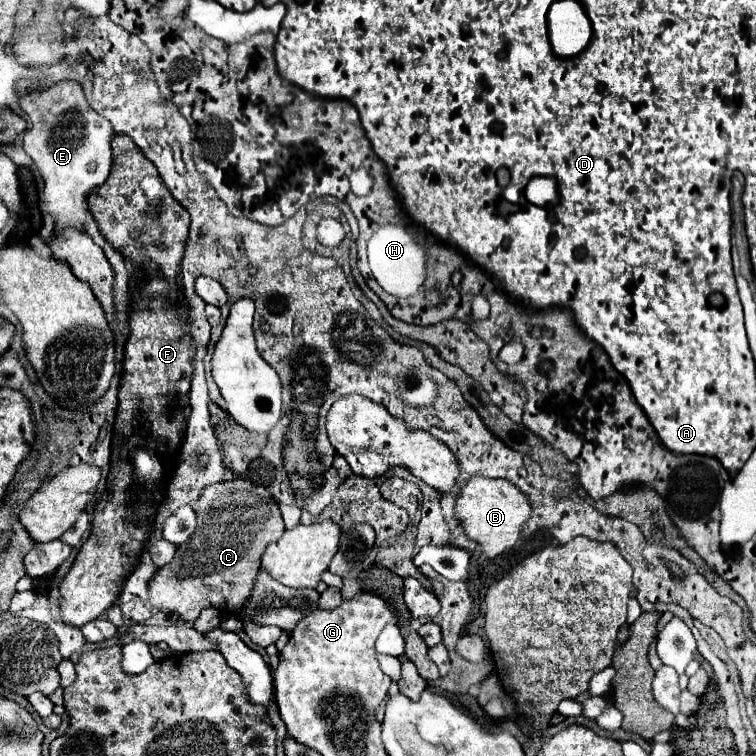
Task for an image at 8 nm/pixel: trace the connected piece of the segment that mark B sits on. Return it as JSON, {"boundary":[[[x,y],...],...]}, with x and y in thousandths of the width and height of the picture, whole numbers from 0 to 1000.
{"boundary":[[[620,630],[602,659],[602,685],[612,696],[620,714],[628,714],[644,738],[655,738],[663,730],[679,725],[687,712],[689,696],[702,680],[700,661],[671,635],[652,635],[639,630]]]}

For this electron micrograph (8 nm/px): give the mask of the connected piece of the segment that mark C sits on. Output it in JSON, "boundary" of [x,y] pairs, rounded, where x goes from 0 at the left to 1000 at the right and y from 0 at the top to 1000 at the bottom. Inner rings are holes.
{"boundary":[[[311,632],[306,638],[290,638],[274,643],[263,661],[255,667],[261,680],[261,698],[247,717],[234,722],[234,730],[224,746],[210,751],[197,770],[197,794],[194,802],[218,812],[237,812],[245,823],[258,823],[263,810],[271,804],[300,807],[319,820],[324,796],[332,791],[335,775],[343,759],[343,738],[348,735],[356,717],[366,714],[374,704],[374,685],[361,656],[348,643],[335,643],[329,635]]]}

